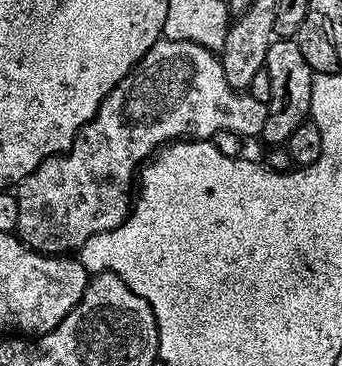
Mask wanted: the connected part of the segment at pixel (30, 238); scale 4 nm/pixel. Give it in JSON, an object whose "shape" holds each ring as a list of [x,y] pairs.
{"shape":[[[161,37],[156,44],[152,44],[152,48],[148,48],[148,52],[144,52],[144,56],[130,69],[128,76],[124,76],[124,80],[120,80],[120,84],[116,84],[116,88],[112,88],[112,92],[108,92],[108,96],[100,104],[96,116],[92,116],[92,120],[88,120],[88,124],[82,126],[69,150],[64,154],[54,154],[50,158],[45,158],[31,174],[24,176],[24,180],[17,183],[16,197],[18,199],[18,207],[20,208],[20,220],[18,221],[16,231],[17,237],[25,246],[35,250],[38,254],[49,254],[51,256],[73,255],[75,252],[81,251],[82,245],[88,240],[92,240],[92,236],[115,230],[130,214],[132,209],[132,191],[136,186],[136,175],[139,173],[143,163],[155,152],[163,149],[167,144],[175,140],[185,139],[187,136],[193,136],[198,140],[210,140],[215,137],[213,134],[218,134],[221,130],[231,130],[234,134],[261,135],[267,113],[267,103],[256,100],[248,92],[233,90],[230,87],[228,79],[224,77],[222,59],[215,51],[188,40],[168,40]]]}

